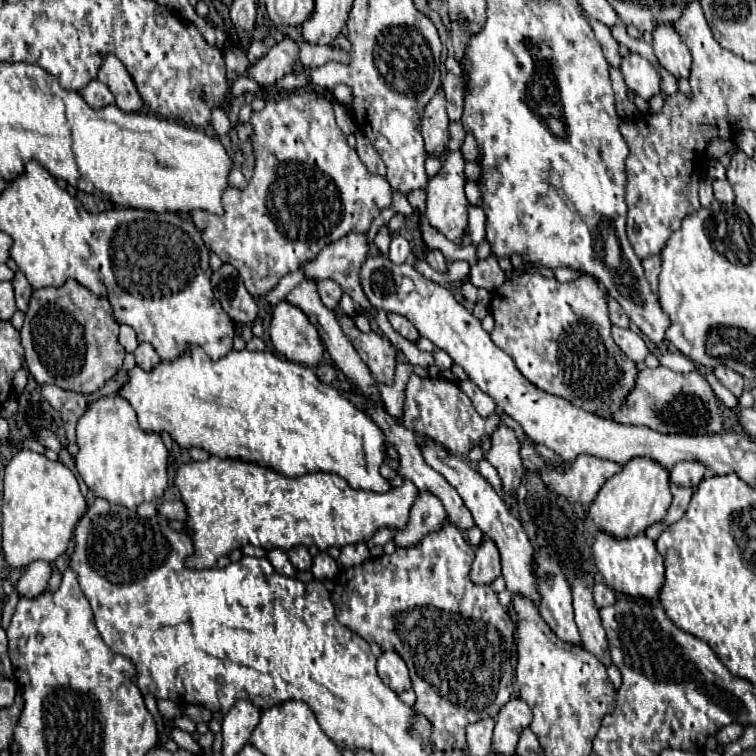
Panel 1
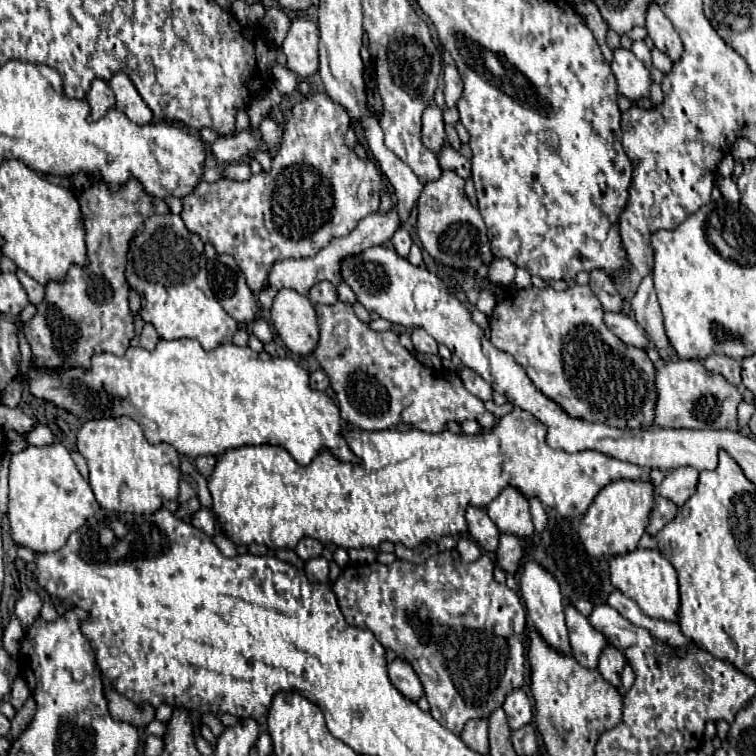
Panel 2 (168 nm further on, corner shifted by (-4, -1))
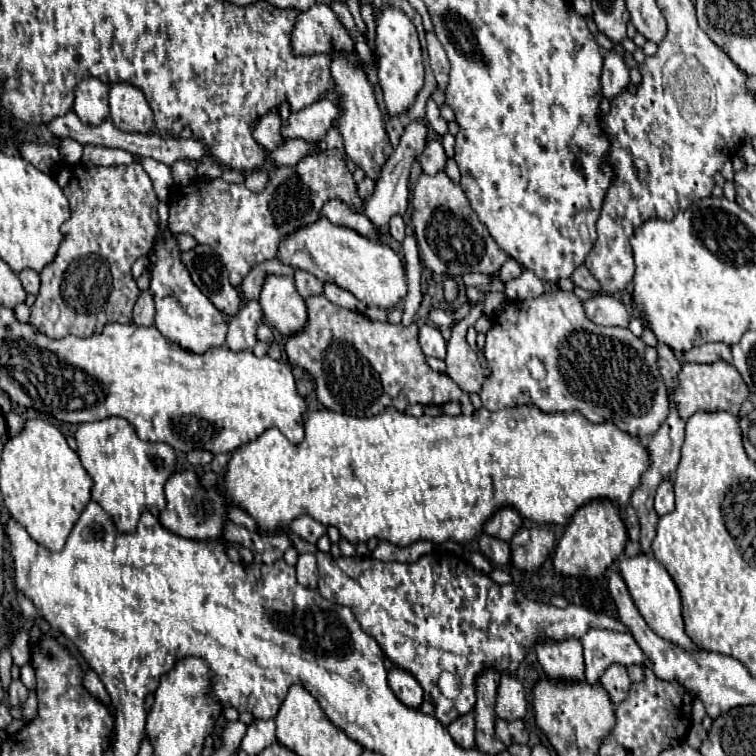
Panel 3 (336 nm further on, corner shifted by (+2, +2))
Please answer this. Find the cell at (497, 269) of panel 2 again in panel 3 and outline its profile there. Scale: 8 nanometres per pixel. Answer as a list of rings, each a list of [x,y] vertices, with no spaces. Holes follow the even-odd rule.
[[[507,259],[505,263],[503,263],[503,267],[501,267],[501,271],[499,271],[499,279],[501,281],[509,281],[509,279],[513,279],[513,277],[519,277],[519,273],[521,273],[521,267],[519,267],[519,263],[513,263],[513,259]]]

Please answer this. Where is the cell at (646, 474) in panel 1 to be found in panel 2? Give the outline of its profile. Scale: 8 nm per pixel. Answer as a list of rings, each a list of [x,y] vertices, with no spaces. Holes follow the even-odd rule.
[[[617,480],[607,484],[593,500],[589,510],[585,512],[581,526],[579,526],[579,540],[585,548],[585,552],[593,558],[601,556],[617,556],[627,554],[637,548],[639,538],[645,532],[649,514],[653,510],[653,498],[655,488],[649,480]]]

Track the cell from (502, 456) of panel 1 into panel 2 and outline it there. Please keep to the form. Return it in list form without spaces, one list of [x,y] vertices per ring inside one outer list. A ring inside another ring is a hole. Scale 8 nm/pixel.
[[[507,486],[487,506],[487,514],[503,534],[517,534],[523,538],[533,534],[529,502],[519,490],[511,488],[511,486]]]

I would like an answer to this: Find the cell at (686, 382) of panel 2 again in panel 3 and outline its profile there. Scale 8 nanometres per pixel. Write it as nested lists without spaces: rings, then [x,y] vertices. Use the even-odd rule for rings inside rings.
[[[683,363],[679,375],[677,375],[677,387],[669,395],[669,399],[675,403],[677,413],[681,419],[689,419],[691,415],[705,411],[705,413],[717,413],[717,411],[727,411],[737,415],[741,403],[747,399],[749,389],[745,387],[745,381],[737,373],[737,369],[729,363],[711,363],[711,365],[701,365],[701,363]]]

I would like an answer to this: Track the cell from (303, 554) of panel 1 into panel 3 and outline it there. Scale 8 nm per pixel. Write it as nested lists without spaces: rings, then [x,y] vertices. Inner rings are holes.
[[[303,515],[301,519],[295,519],[291,523],[291,531],[295,535],[299,535],[303,541],[315,545],[319,541],[319,537],[325,533],[325,527],[321,527],[321,523],[317,523],[315,519],[309,519],[307,515]]]

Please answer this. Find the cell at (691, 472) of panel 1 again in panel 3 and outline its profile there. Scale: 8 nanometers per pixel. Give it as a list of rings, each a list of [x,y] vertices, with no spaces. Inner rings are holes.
[[[665,479],[659,489],[657,489],[657,495],[655,495],[655,511],[657,515],[665,515],[669,511],[673,511],[675,507],[675,499],[673,499],[673,483],[671,479]]]

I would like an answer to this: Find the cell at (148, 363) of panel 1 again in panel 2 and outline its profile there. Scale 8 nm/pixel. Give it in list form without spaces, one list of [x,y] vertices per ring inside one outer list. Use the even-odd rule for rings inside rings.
[[[149,322],[143,326],[143,332],[141,332],[141,336],[139,336],[139,342],[141,342],[141,346],[145,348],[145,350],[153,350],[155,348],[155,344],[159,342],[159,334],[155,332],[155,326],[151,326]]]

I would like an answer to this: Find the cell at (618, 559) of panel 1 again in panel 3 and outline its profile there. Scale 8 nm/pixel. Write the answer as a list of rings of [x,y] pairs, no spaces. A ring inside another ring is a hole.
[[[641,553],[637,557],[623,557],[617,563],[617,571],[623,577],[629,595],[635,603],[635,607],[639,609],[639,613],[643,615],[643,619],[647,621],[647,625],[663,639],[681,645],[683,649],[697,649],[693,645],[693,641],[685,635],[683,631],[683,619],[681,619],[681,597],[677,591],[677,585],[673,583],[671,575],[667,573],[667,569],[653,557],[653,553]]]

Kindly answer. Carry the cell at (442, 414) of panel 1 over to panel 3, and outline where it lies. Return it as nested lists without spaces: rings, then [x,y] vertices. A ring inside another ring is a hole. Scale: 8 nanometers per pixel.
[[[315,295],[307,299],[309,305],[309,321],[307,327],[287,337],[285,353],[289,357],[291,365],[297,365],[305,371],[309,371],[315,377],[315,393],[317,399],[335,413],[345,413],[353,417],[371,417],[383,413],[387,407],[393,407],[397,411],[405,411],[409,405],[447,405],[447,403],[459,403],[463,415],[471,415],[475,407],[471,405],[469,393],[461,391],[459,385],[449,379],[445,373],[433,371],[425,363],[425,355],[417,343],[417,325],[391,325],[391,323],[379,323],[369,321],[365,315],[357,311],[343,309],[323,295]]]

